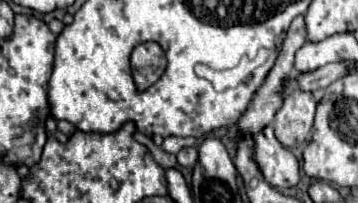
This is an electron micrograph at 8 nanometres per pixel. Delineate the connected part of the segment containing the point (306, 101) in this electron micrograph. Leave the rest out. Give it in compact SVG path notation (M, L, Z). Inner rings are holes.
M293 89L283 97L283 105L275 113L275 119L271 123L275 129L275 137L283 147L297 149L305 145L313 127L315 105L317 101L313 93L305 93L299 89Z

